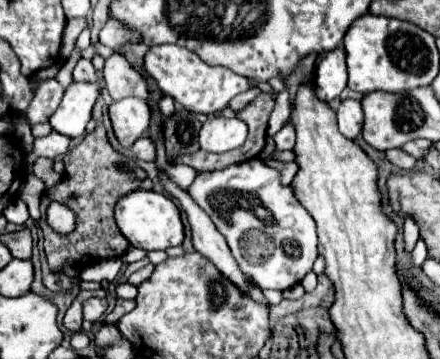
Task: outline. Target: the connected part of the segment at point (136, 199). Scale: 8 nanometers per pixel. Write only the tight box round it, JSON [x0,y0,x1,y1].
[116,190,184,252]

